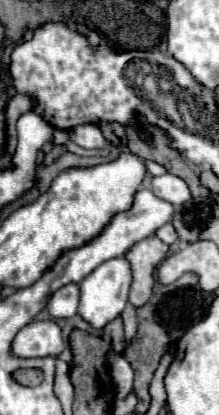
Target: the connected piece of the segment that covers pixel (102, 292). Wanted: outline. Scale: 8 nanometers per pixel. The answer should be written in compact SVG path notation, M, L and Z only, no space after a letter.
M125 257L101 263L93 273L89 273L79 283L79 309L77 309L79 317L85 319L93 329L105 329L125 309L129 285L131 285L131 267Z

